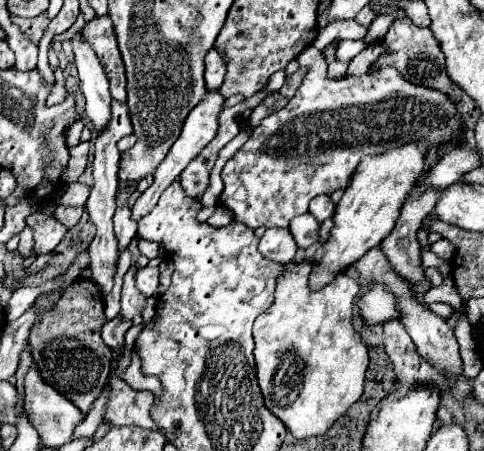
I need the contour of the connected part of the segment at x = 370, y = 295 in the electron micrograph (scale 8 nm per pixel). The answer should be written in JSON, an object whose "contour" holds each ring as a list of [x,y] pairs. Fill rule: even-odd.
{"contour":[[[371,283],[369,291],[365,291],[359,301],[359,315],[367,325],[383,325],[387,321],[399,319],[401,311],[397,305],[397,297],[387,291],[383,283]]]}

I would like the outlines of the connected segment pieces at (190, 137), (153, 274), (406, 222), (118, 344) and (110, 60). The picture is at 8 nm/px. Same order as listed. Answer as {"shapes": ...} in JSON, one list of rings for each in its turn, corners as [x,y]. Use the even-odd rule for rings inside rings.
{"shapes":[[[[207,91],[207,95],[205,95],[205,97],[195,105],[195,109],[189,113],[189,117],[185,119],[183,129],[181,129],[177,141],[173,143],[171,151],[167,153],[167,159],[163,159],[163,163],[161,163],[161,165],[157,167],[157,171],[153,173],[153,175],[155,175],[153,185],[137,199],[137,203],[135,203],[135,207],[133,207],[133,219],[135,219],[135,221],[139,221],[143,215],[147,215],[147,213],[155,207],[159,195],[161,195],[161,193],[181,175],[181,171],[205,149],[205,145],[209,145],[209,141],[215,139],[217,129],[219,129],[219,115],[221,115],[221,111],[223,111],[223,103],[225,103],[225,97],[223,97],[219,91]]],[[[143,267],[137,271],[137,289],[145,295],[145,297],[153,297],[155,289],[159,285],[159,267]]],[[[427,189],[427,191],[423,191],[423,193],[415,191],[415,193],[403,203],[401,215],[399,215],[399,219],[397,219],[393,231],[391,231],[391,233],[383,239],[383,243],[379,245],[381,251],[385,253],[385,257],[389,259],[393,271],[395,271],[401,279],[405,279],[411,287],[415,287],[417,293],[427,293],[427,291],[431,289],[431,283],[429,283],[429,279],[425,277],[425,267],[421,265],[421,247],[419,247],[419,241],[417,241],[417,231],[421,229],[423,217],[433,211],[435,201],[437,201],[439,195],[441,195],[439,189]]],[[[117,315],[115,319],[111,319],[103,325],[103,341],[113,347],[117,357],[123,355],[123,341],[125,341],[125,333],[129,327],[131,327],[131,321],[129,323],[121,321],[121,315]]],[[[97,17],[83,27],[83,41],[87,41],[97,57],[101,59],[105,73],[111,83],[113,99],[125,103],[127,101],[127,79],[125,79],[125,65],[121,59],[121,51],[117,47],[117,35],[109,17]]]]}

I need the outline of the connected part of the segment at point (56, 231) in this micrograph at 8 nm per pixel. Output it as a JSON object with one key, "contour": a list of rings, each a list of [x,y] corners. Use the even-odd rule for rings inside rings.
{"contour":[[[33,213],[27,217],[27,225],[33,229],[33,250],[37,255],[51,253],[67,233],[65,225],[61,225],[51,213]]]}

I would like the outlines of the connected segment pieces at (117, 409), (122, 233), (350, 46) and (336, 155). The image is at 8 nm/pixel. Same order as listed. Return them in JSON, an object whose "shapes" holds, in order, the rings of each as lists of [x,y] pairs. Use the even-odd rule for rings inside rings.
{"shapes":[[[[113,375],[109,383],[109,401],[103,415],[103,423],[111,427],[139,425],[153,431],[155,425],[153,419],[149,417],[151,403],[153,403],[153,393],[133,391],[123,379]]],[[[135,185],[121,189],[117,193],[117,211],[115,211],[113,223],[115,223],[115,237],[119,241],[119,255],[129,247],[131,239],[137,235],[137,223],[131,219],[131,209],[127,207],[127,199],[131,197],[133,191],[135,191]]],[[[359,39],[359,41],[341,41],[341,45],[337,49],[337,59],[339,61],[351,61],[365,47],[367,47],[367,43],[363,39]]],[[[313,45],[307,47],[307,51],[297,57],[297,61],[309,71],[295,97],[283,109],[265,117],[251,131],[249,141],[225,163],[221,171],[221,179],[225,183],[225,189],[219,197],[221,205],[233,211],[235,221],[245,223],[251,229],[289,227],[293,217],[303,215],[309,209],[309,201],[315,195],[331,195],[337,189],[345,189],[359,161],[367,155],[379,155],[417,141],[427,141],[429,151],[433,149],[433,153],[437,153],[443,143],[451,143],[451,139],[463,139],[465,129],[461,113],[457,111],[457,103],[437,89],[409,83],[391,65],[357,77],[347,75],[341,79],[329,79],[327,61]]]]}

